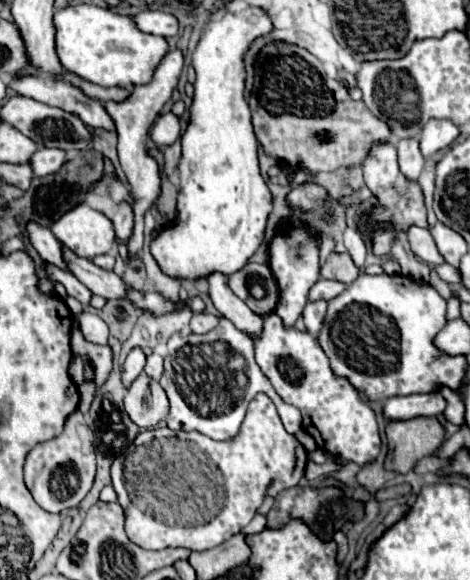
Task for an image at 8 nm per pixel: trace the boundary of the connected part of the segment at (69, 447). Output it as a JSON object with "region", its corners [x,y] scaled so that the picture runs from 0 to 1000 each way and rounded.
{"region":[[[162,707],[145,717],[136,745],[102,762],[72,769],[51,800],[51,828],[72,862],[98,883],[132,883],[140,876],[166,872],[191,848],[204,817],[200,790],[200,745],[187,738],[179,714]]]}

